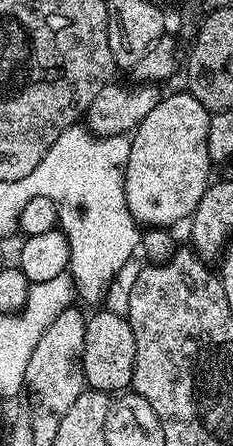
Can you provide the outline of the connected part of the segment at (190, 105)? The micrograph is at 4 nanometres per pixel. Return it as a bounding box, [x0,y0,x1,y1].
[124,91,212,227]

